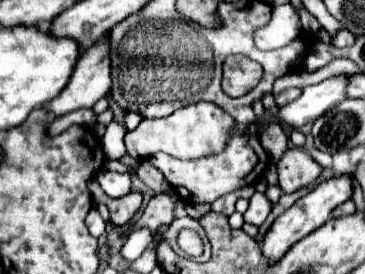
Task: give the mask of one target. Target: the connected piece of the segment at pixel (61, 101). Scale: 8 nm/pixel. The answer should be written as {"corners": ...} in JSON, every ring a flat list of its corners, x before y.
{"corners":[[104,35,100,41,96,41,90,49,86,49,82,53,82,57,78,59,74,73,70,77,72,81,66,85,66,89,54,99,50,101,50,105,46,105,50,115,64,115,82,107,94,107,94,103,98,99,102,99,110,87,112,87,112,69,110,69,110,35]]}

